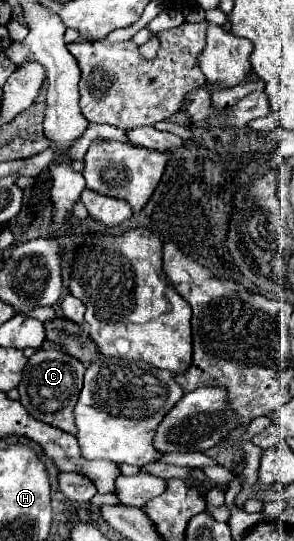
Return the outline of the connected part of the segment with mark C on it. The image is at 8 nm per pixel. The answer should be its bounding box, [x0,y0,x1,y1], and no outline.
[17,348,85,434]

